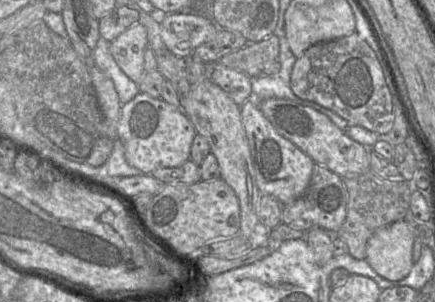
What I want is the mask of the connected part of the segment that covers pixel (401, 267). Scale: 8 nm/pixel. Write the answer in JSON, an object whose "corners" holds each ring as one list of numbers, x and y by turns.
{"corners":[[405,220,377,230,369,239,365,260,388,281,407,277,413,267,415,230]]}

